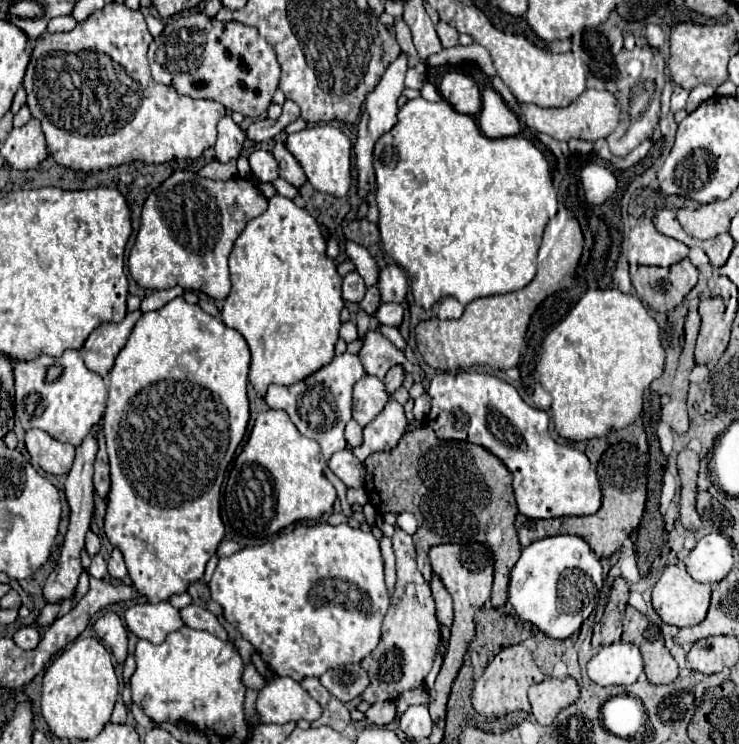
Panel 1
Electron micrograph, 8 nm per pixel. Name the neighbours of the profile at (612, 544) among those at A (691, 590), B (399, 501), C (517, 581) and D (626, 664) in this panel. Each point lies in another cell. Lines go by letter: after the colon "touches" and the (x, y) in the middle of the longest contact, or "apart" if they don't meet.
A: apart
B: touches (516, 531)
C: touches (568, 534)
D: apart

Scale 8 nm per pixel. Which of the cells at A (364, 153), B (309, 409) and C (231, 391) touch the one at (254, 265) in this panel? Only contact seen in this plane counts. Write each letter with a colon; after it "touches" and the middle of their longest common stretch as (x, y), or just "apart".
A: apart
B: touches (299, 380)
C: touches (244, 340)

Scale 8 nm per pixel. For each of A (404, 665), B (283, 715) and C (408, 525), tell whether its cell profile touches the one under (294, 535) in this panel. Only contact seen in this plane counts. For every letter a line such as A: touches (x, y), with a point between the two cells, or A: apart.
A: touches (380, 631)
B: touches (288, 676)
C: apart

